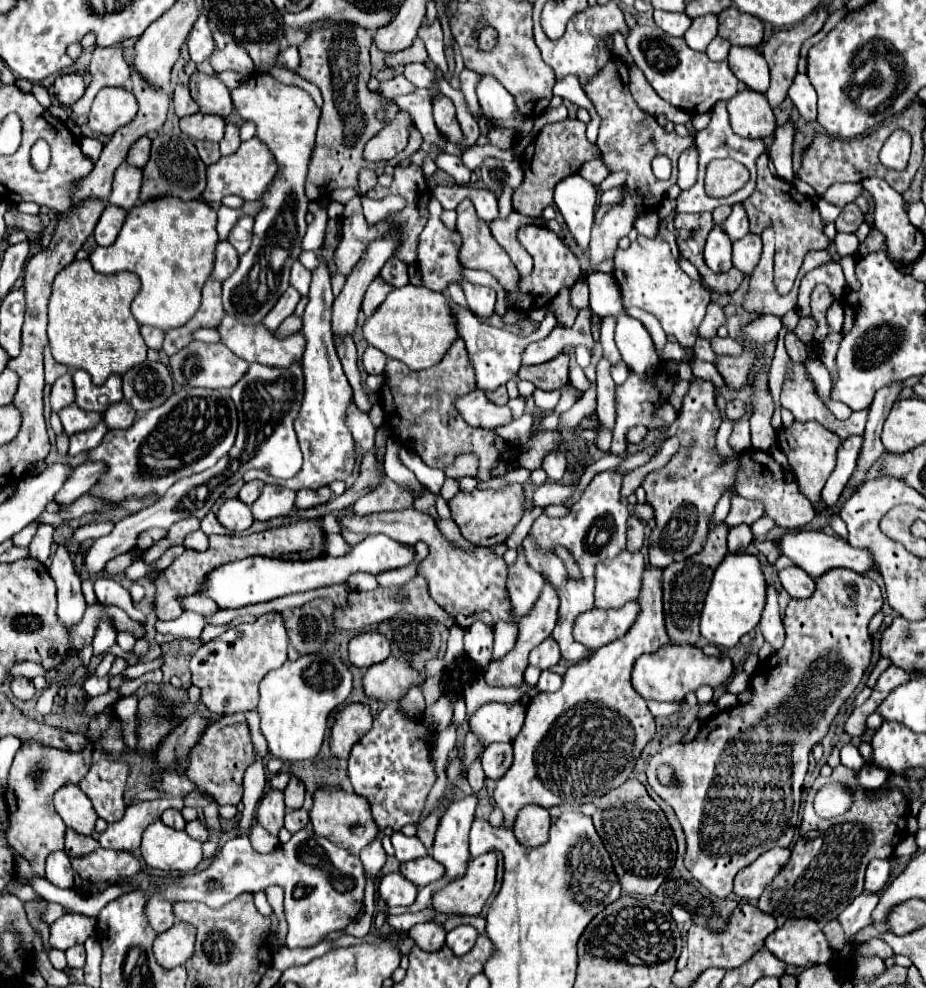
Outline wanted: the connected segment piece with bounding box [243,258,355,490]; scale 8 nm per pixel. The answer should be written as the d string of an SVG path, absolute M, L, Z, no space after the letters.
M319 258L319 266L311 272L311 290L309 302L303 314L303 336L307 340L303 352L303 374L305 374L305 398L295 420L295 432L299 438L299 446L303 452L303 468L289 480L273 478L263 470L245 472L243 480L263 480L265 484L285 486L289 490L309 488L315 490L319 486L327 486L333 480L345 480L353 470L355 460L355 442L351 438L351 430L347 428L347 410L353 404L353 390L347 382L347 376L341 368L337 350L331 342L331 306L333 306L333 292L331 292L331 272L323 258Z

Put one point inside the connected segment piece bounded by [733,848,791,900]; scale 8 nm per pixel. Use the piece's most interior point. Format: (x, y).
(751, 881)

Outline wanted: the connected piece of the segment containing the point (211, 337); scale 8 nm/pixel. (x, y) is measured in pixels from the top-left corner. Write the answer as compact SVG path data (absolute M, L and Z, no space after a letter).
M201 328L196 330L192 336L194 340L206 343L217 343L220 341L220 336L216 329Z

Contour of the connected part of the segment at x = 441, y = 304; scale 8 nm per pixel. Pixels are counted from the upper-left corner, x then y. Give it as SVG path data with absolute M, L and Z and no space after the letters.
M407 284L403 288L393 288L385 302L365 320L363 336L385 356L405 362L409 370L425 370L441 362L459 334L451 318L447 296L425 286L417 288Z

